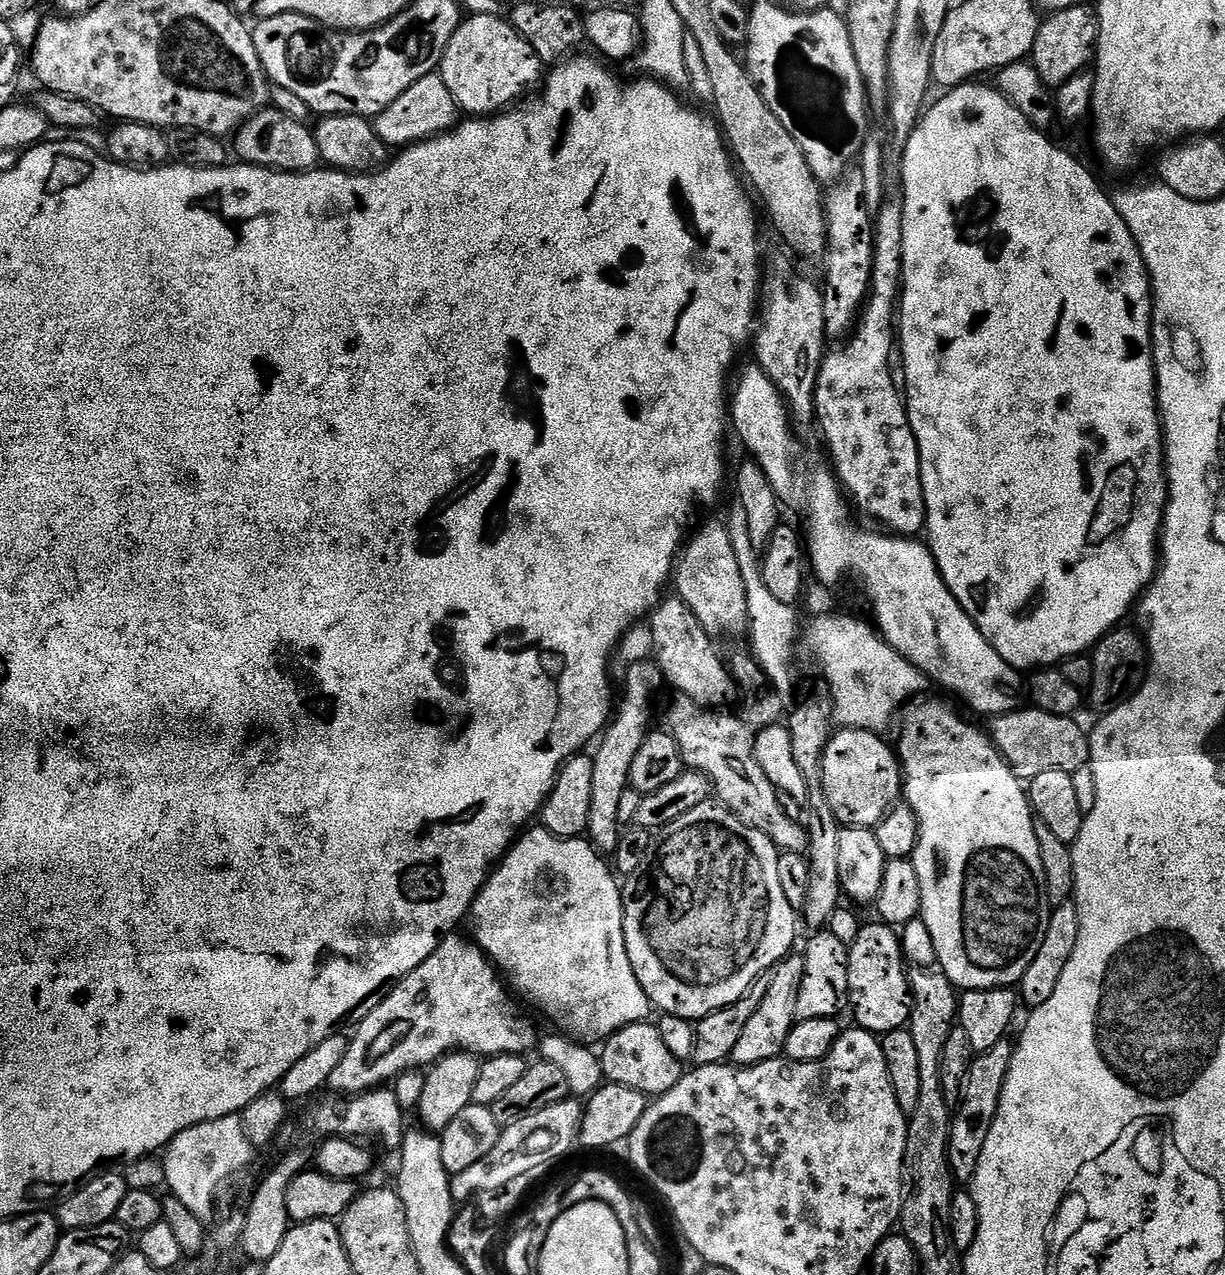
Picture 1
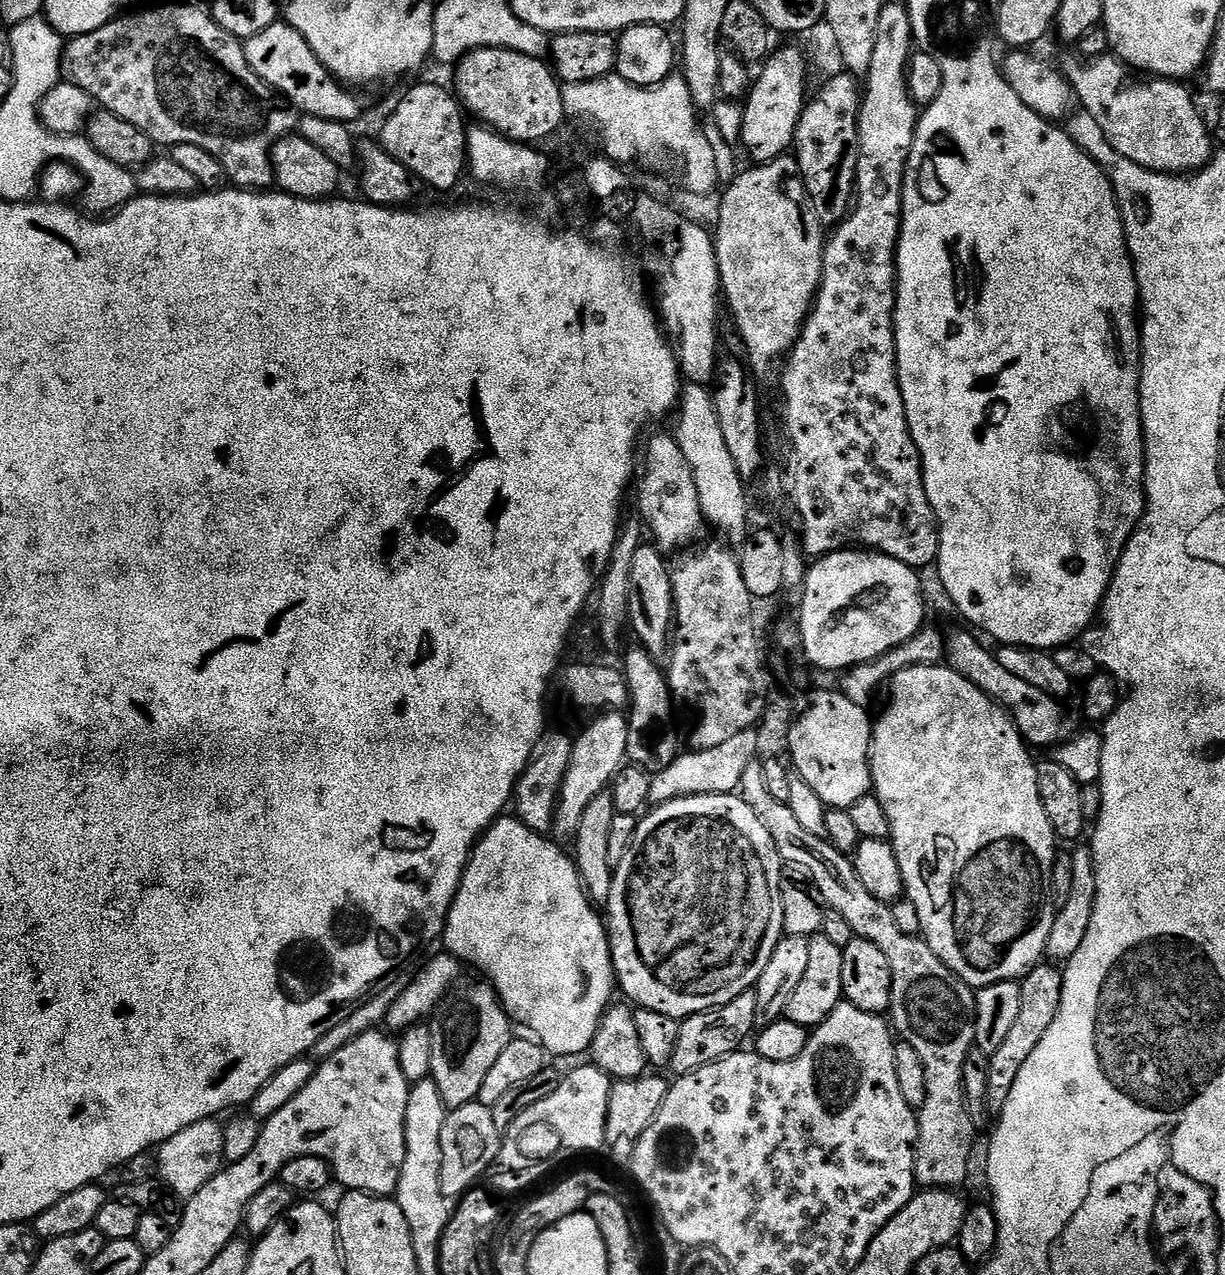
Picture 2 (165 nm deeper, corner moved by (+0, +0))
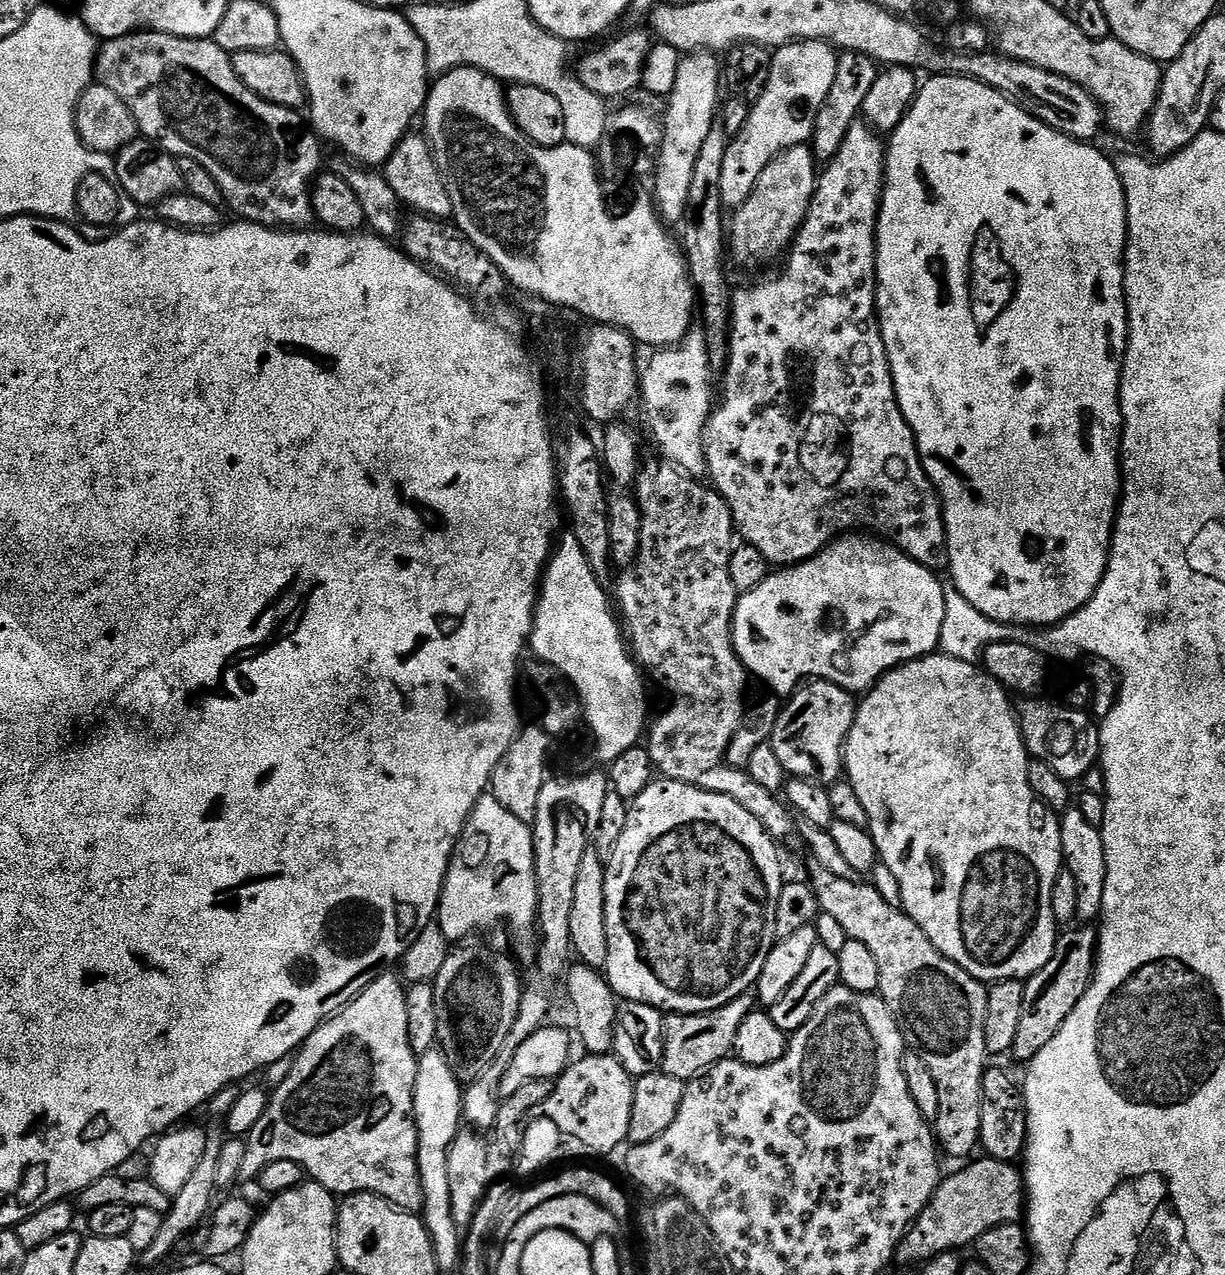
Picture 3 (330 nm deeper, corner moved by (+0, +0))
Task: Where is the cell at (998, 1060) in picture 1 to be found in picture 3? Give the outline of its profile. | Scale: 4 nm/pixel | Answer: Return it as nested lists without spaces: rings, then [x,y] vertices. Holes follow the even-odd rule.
[[[1092,926],[1080,927],[1084,928],[1073,927],[1071,930],[1064,930],[1059,933],[1056,949],[1050,958],[1050,962],[1046,962],[1046,966],[1042,966],[1042,970],[1038,970],[1034,975],[1029,976],[1024,984],[1022,1022],[1018,1022],[1018,1035],[1014,1037],[1014,1046],[1011,1051],[1013,1057],[1017,1056],[1018,1059],[1024,1060],[1023,1062],[1032,1061],[1046,1046],[1046,1042],[1050,1042],[1050,1038],[1054,1038],[1054,1034],[1058,1034],[1058,1030],[1064,1025],[1066,1018],[1070,1018],[1074,1006],[1078,1006],[1082,1002],[1082,996],[1086,994],[1092,984],[1092,974],[1096,970],[1098,932]]]

